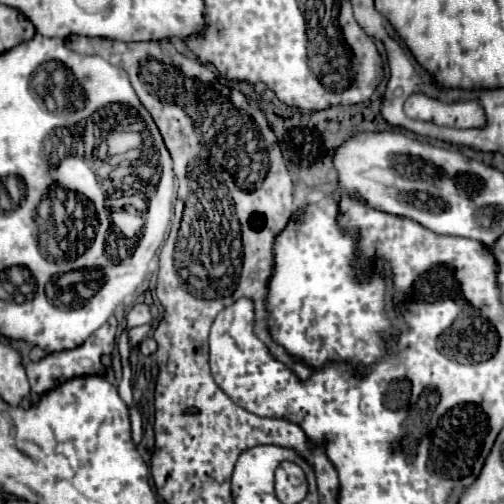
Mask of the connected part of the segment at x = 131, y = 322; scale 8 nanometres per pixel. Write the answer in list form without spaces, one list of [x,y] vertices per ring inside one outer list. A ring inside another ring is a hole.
[[[135,304],[129,312],[127,312],[127,328],[133,328],[133,326],[141,326],[141,324],[147,324],[151,322],[151,312],[149,312],[149,306],[147,304]]]

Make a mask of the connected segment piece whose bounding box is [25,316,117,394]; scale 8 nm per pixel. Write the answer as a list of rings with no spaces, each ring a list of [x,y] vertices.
[[[111,316],[97,332],[93,332],[93,336],[89,336],[81,346],[73,348],[73,350],[63,350],[63,352],[53,352],[49,356],[45,356],[39,362],[29,362],[25,364],[29,382],[31,382],[31,390],[35,394],[43,394],[51,388],[55,388],[57,384],[71,380],[75,376],[87,376],[87,374],[105,374],[105,368],[99,360],[101,354],[111,354],[115,348],[115,332],[117,332],[117,320],[115,316]]]

